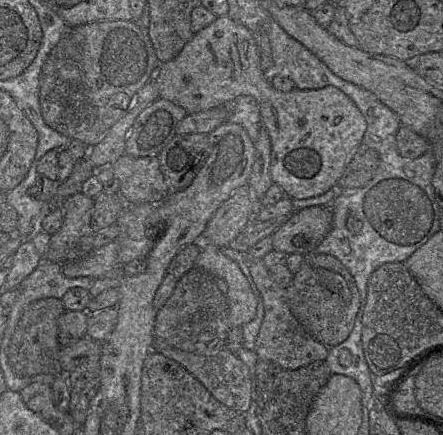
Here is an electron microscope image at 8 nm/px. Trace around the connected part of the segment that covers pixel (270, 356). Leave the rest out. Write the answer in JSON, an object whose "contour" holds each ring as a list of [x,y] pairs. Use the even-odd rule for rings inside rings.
{"contour":[[[249,258],[249,269],[264,305],[264,318],[254,348],[259,359],[272,361],[284,369],[291,370],[318,360],[326,360],[330,347],[315,340],[293,315],[287,298],[287,288],[272,279],[262,259]]]}

